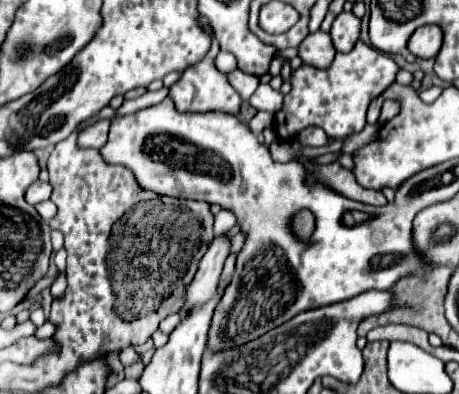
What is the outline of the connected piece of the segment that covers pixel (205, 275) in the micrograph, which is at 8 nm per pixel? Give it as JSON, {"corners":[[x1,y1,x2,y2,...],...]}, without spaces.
{"corners":[[227,233,213,239,211,247,207,249,207,253,203,255,203,259,199,263,193,283,189,285,187,303,181,313,185,313,193,305,205,303,209,297,213,297,213,293,217,293,219,277,221,277,221,271,223,271,229,251,231,251,231,237]]}

